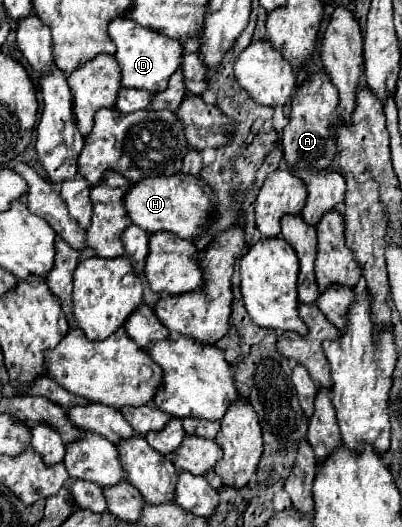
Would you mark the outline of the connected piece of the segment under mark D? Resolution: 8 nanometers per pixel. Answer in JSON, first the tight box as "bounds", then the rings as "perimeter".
{"bounds":[108,17,180,93],"perimeter":[[[118,17],[110,21],[108,35],[114,39],[116,45],[116,61],[120,65],[122,75],[122,87],[134,87],[134,89],[146,89],[150,93],[164,91],[168,85],[170,75],[180,67],[180,41],[170,39],[166,35],[160,35],[152,29],[140,27],[128,17]]]}

